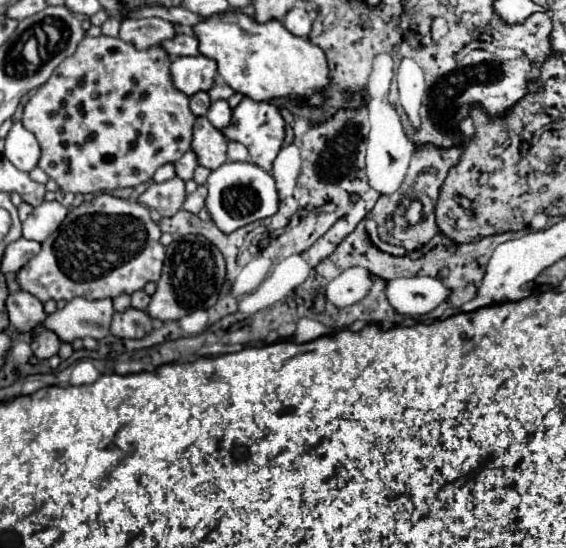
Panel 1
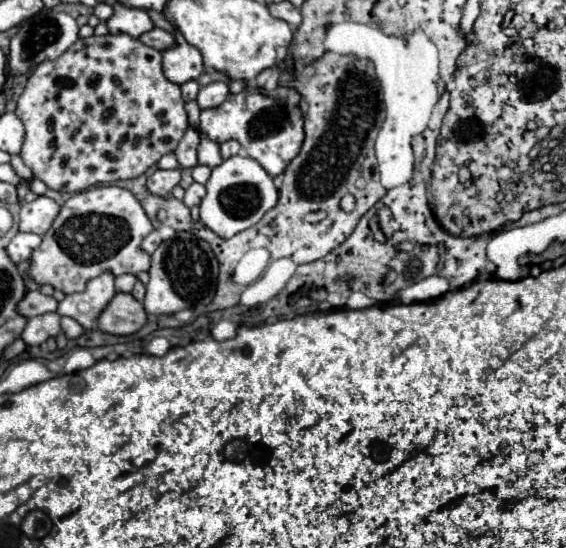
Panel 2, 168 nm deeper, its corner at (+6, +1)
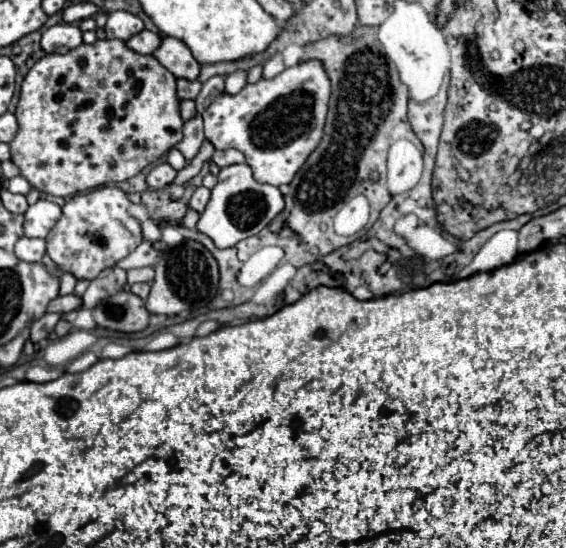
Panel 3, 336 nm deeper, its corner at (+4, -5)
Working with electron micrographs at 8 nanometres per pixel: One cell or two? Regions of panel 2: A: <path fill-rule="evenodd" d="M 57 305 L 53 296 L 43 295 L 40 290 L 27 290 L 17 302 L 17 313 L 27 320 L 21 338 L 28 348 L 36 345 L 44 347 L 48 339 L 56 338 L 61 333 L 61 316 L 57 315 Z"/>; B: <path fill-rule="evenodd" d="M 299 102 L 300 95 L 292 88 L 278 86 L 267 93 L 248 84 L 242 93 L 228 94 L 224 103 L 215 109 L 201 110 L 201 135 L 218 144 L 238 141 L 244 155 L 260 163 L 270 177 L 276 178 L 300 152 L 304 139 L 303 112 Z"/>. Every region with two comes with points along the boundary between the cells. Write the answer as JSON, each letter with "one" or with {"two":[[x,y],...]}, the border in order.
{"A":{"two":[[56,312],[45,312],[32,316],[27,320]]},"B":"one"}

